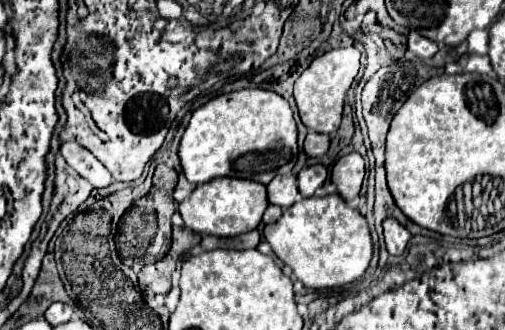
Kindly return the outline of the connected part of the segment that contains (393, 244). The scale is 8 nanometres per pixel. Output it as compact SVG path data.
M386 219L384 221L384 241L386 241L386 249L390 255L402 255L410 241L410 233L396 219Z

